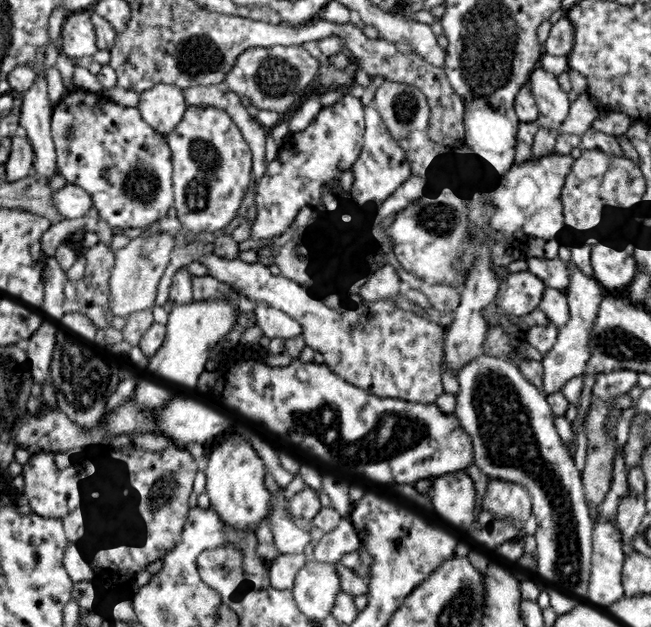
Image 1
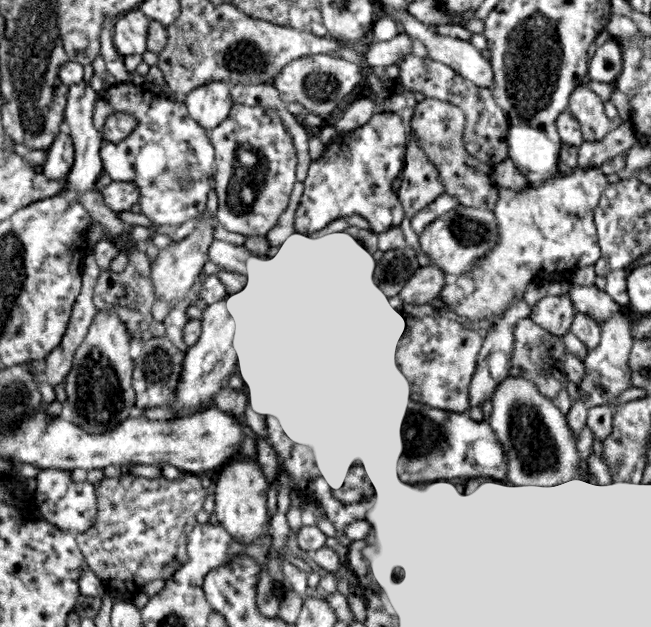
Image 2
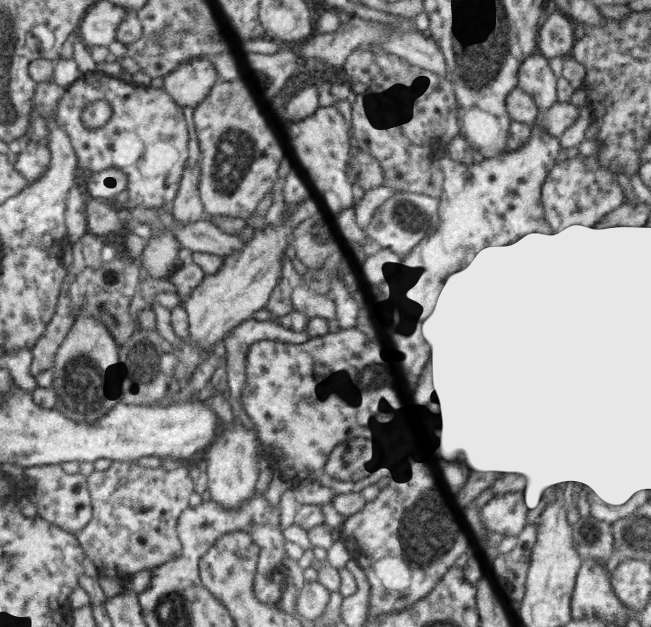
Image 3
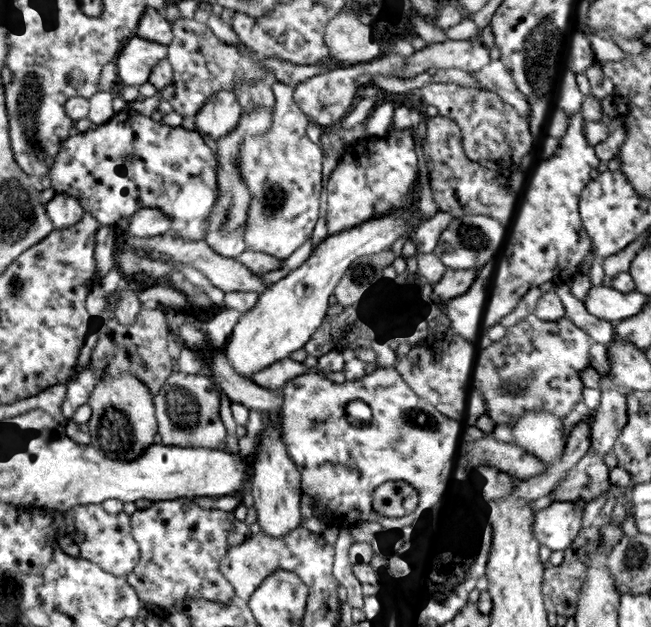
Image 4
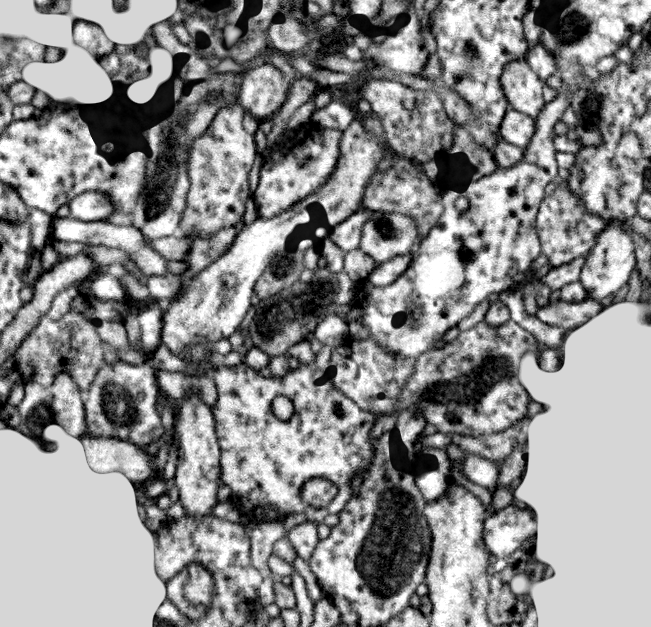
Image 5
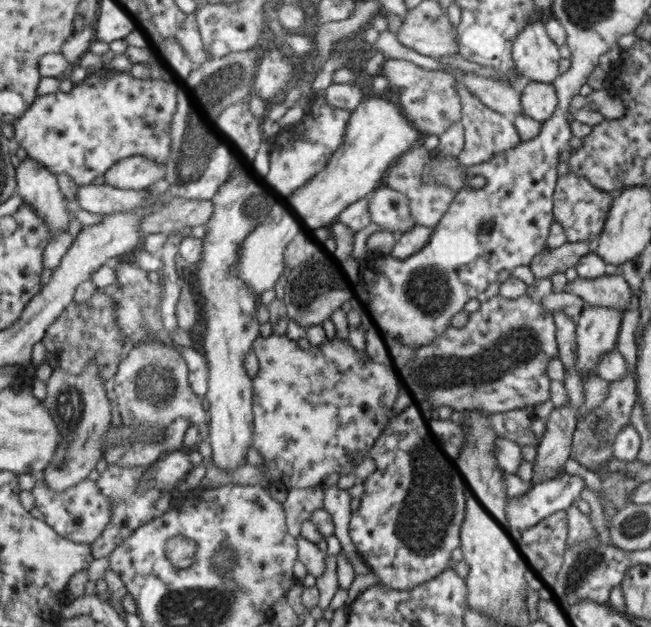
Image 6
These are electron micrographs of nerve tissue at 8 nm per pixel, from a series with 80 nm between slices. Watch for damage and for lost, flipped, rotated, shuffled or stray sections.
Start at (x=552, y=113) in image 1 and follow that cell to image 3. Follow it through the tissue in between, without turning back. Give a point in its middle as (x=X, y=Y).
(x=534, y=78)

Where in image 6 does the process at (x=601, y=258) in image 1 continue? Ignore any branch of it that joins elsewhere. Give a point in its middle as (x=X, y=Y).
(x=630, y=223)

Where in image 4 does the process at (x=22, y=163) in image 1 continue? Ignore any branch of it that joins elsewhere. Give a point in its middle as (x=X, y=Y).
(x=64, y=211)

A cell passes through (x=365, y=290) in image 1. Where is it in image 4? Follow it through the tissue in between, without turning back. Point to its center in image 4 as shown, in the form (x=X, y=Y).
(x=454, y=283)

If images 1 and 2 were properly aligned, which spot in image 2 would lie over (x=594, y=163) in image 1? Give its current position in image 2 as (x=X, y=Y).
(x=632, y=189)

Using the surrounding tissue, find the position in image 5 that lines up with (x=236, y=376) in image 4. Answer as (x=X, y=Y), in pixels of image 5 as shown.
(x=166, y=366)

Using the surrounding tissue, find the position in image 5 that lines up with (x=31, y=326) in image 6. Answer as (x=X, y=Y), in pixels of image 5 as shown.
(x=3, y=350)

